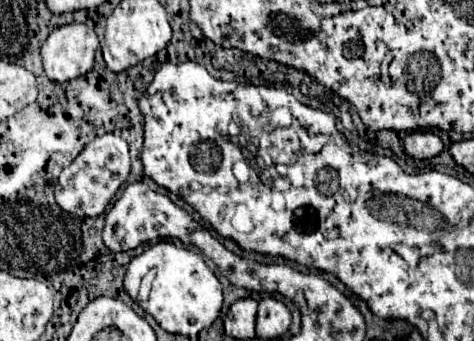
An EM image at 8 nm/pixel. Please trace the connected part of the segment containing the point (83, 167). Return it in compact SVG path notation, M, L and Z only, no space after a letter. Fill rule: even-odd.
M104 134L96 136L90 144L84 146L84 150L76 156L76 160L66 166L60 174L62 184L56 184L56 202L62 210L76 214L76 216L90 216L96 218L104 214L110 198L118 192L118 188L126 182L130 172L130 156L128 156L128 144L120 136Z

